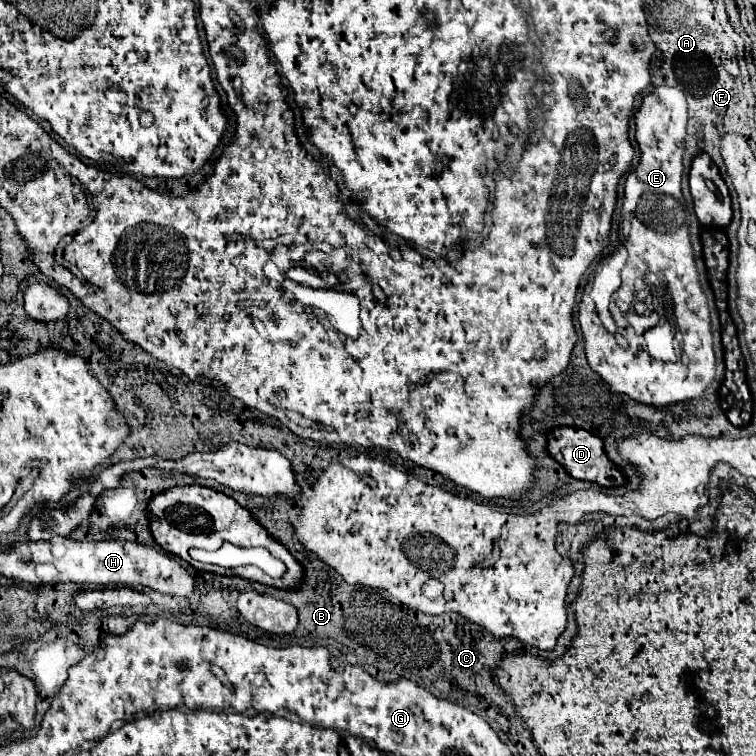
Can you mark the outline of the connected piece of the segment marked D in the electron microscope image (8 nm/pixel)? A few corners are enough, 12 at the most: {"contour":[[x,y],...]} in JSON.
{"contour":[[556,427],[546,451],[574,479],[626,483],[602,439]]}

